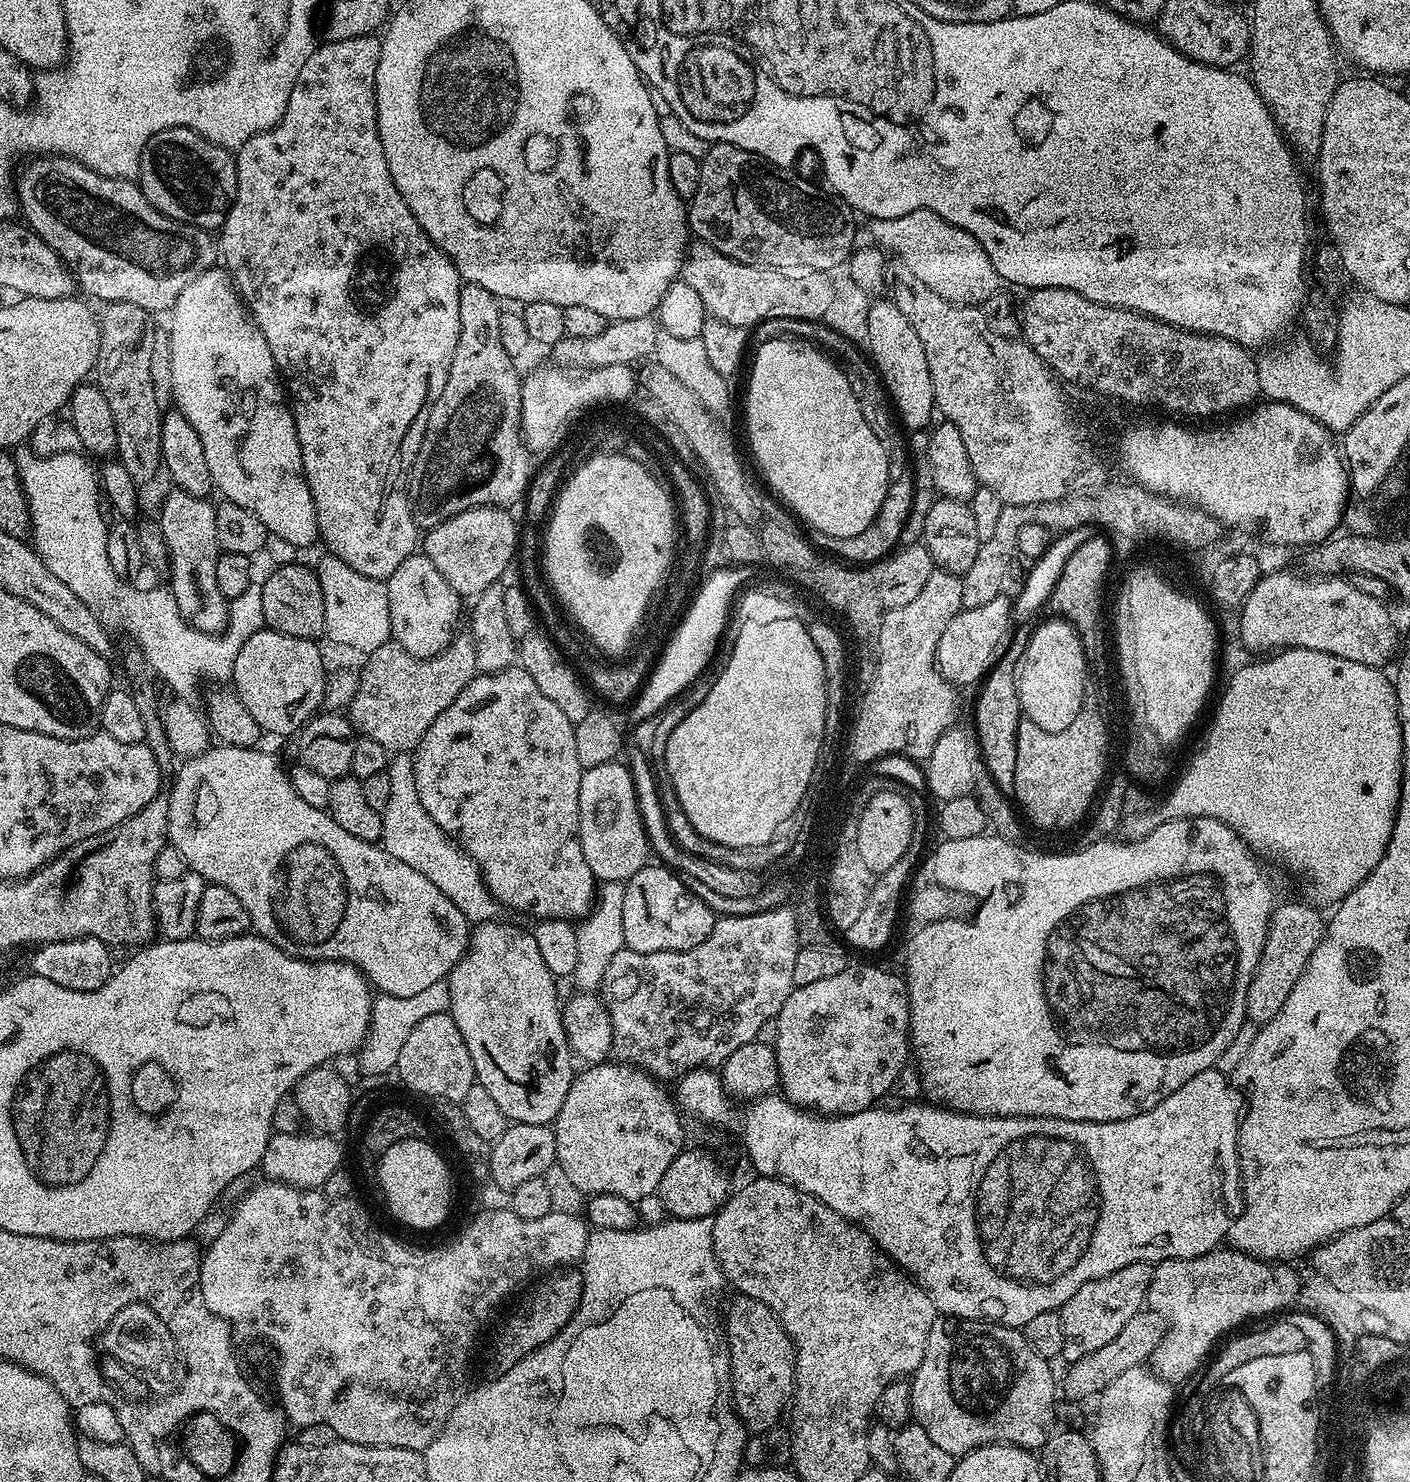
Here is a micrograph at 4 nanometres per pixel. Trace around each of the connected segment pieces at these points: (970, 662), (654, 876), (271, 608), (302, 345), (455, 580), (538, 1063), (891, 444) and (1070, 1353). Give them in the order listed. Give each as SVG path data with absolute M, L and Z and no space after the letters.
M1001 594L977 608L964 608L954 618L954 622L942 630L936 651L936 667L939 668L940 675L953 686L979 685L1014 643L1013 601L1006 597L1007 595Z
M649 863L624 884L622 930L624 931L624 947L630 950L638 950L642 954L690 950L706 942L706 938L710 938L710 930L714 930L717 919L717 913L712 911L702 898L692 892L691 887L675 871L659 863Z
M301 562L273 567L272 573L265 578L259 585L262 590L262 614L264 615L265 625L273 632L290 634L294 638L306 638L307 640L316 640L325 635L326 613L325 603L322 596L322 587L319 585L319 579L315 571Z
M376 34L346 38L346 42L330 40L312 51L290 90L290 102L286 102L282 118L270 130L254 134L235 153L238 174L236 196L232 199L224 225L218 230L219 259L223 267L228 269L228 275L231 276L241 301L262 330L266 346L270 346L270 354L274 354L276 371L282 377L282 384L290 401L302 454L304 477L314 498L319 539L322 544L324 540L331 555L337 556L358 574L373 582L387 581L388 576L394 574L394 570L398 570L398 566L402 566L402 562L406 562L406 558L414 555L418 548L418 529L412 516L402 516L400 528L398 532L394 532L396 528L376 528L372 514L378 516L380 490L384 480L392 480L384 478L388 468L386 462L392 458L394 448L398 446L398 440L406 430L406 424L416 414L424 392L442 394L442 386L446 386L450 362L458 346L458 294L462 287L454 262L450 262L446 253L434 246L422 226L418 226L418 218L410 214L410 206L406 206L402 194L398 194L398 186L394 186L394 178L390 178L390 166L386 166L386 154L378 138L376 121L376 75L380 41L381 37Z
M471 508L466 510L462 514L458 514L454 518L450 518L446 522L442 522L438 526L427 529L422 536L422 552L430 558L430 562L434 562L434 566L438 566L438 571L441 572L442 578L446 578L446 582L450 582L450 586L457 592L457 594L462 598L475 598L482 595L490 585L497 583L501 579L500 575L508 568L508 563L513 563L514 557L518 552L518 524L516 526L515 522L512 521L511 511L502 508Z
M499 919L485 920L482 924L477 924L471 929L468 949L464 951L464 957L457 962L454 970L448 975L447 983L449 988L449 1009L458 1026L462 1030L462 1038L466 1042L466 1050L470 1050L470 1062L474 1062L476 1071L476 1083L481 1084L490 1095L493 1096L494 1102L502 1110L502 1114L508 1116L509 1121L517 1124L546 1124L551 1125L555 1121L556 1115L562 1110L562 1102L566 1102L566 1094L572 1085L574 1067L574 1053L568 1046L566 1030L564 1029L564 1014L562 1011L562 1000L556 997L557 977L546 968L539 953L538 945L533 933L526 930L523 932L516 924L500 924Z
M868 362L858 365L856 372L860 377L855 377L852 385L854 398L858 398L862 418L866 418L870 430L874 430L874 435L878 438L878 442L882 442L882 446L888 455L888 474L890 477L888 489L886 490L886 498L882 498L882 506L874 518L874 522L870 522L870 526L866 526L866 530L862 530L859 534L854 534L850 538L821 535L819 539L822 547L829 548L836 555L833 557L839 558L852 566L868 566L864 564L874 563L873 565L875 565L896 551L900 544L900 535L906 526L906 518L910 518L910 510L916 493L916 482L912 474L906 432L898 423L898 417L892 407L888 389L884 387L880 373Z
M1134 1262L1130 1266L1122 1266L1122 1270L1114 1270L1114 1274L1106 1274L1097 1280L1086 1282L1078 1294L1073 1294L1058 1309L1062 1318L1062 1350L1060 1356L1071 1362L1078 1358L1086 1358L1086 1354L1094 1354L1094 1350L1102 1350L1106 1342L1110 1342L1145 1307L1153 1265L1148 1262Z

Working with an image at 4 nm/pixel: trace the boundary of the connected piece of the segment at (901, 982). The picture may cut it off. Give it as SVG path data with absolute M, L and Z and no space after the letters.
M849 963L842 974L821 978L811 986L793 988L774 1027L779 1091L784 1099L821 1116L849 1116L861 1112L883 1101L880 1099L895 1086L908 1056L910 1060L910 1006L905 977L872 964Z

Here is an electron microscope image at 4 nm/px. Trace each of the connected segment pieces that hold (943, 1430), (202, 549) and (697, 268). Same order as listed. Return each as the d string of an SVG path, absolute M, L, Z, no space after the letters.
M937 1318L928 1335L926 1354L910 1380L912 1385L912 1415L915 1423L920 1424L922 1430L926 1430L926 1434L930 1434L930 1439L937 1446L942 1446L942 1450L946 1450L946 1454L957 1458L965 1456L968 1452L973 1452L976 1448L981 1448L983 1444L1013 1444L1029 1450L1043 1449L1056 1424L1058 1376L1052 1373L1052 1367L1053 1365L1049 1361L1042 1359L1038 1354L1034 1354L1034 1350L1030 1350L1030 1342L1026 1342L1024 1333L1019 1328L1007 1328L1005 1324L993 1324L986 1320Z
M172 490L160 508L158 521L168 547L168 563L178 610L182 618L192 628L203 632L219 634L228 624L229 601L218 590L218 578L214 574L216 560L221 554L218 533L214 527L216 509L211 499L202 496L191 496L186 492Z
M696 240L689 243L688 251L684 253L684 266L682 278L690 282L697 294L702 298L702 306L708 311L713 320L721 320L730 326L742 327L752 330L755 324L763 320L806 320L814 322L815 314L822 312L829 303L828 284L824 283L822 276L811 270L800 270L793 274L782 268L765 268L758 264L743 264L726 254L722 254L714 246L710 246L704 240Z

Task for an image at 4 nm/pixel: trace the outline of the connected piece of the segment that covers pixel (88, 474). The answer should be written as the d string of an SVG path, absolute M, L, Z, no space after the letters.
M79 451L19 457L20 485L24 487L32 519L30 540L50 574L66 582L66 586L90 606L100 625L119 630L124 616L132 608L132 588L124 592L125 581L114 574L108 561L106 542L110 524L100 513L102 496L98 491L97 473L83 458Z

